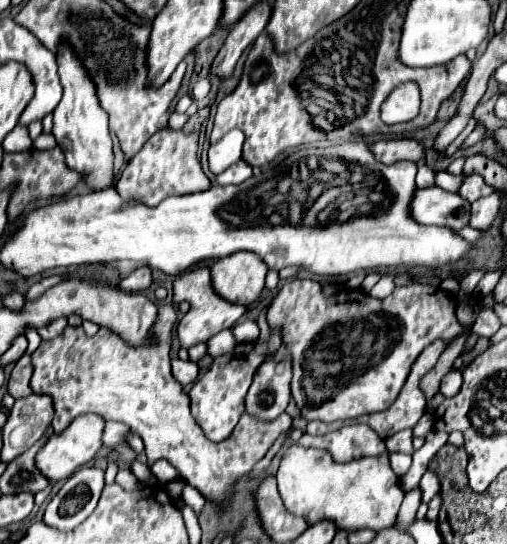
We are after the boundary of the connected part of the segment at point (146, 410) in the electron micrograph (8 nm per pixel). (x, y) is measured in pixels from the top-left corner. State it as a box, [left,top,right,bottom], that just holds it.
[31,305,291,510]

